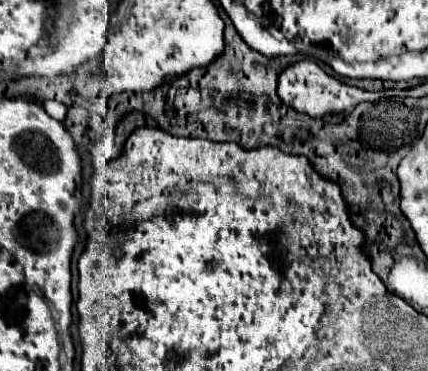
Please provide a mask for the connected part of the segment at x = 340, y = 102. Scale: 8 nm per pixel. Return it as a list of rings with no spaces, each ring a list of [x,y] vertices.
[[[297,61],[291,63],[277,81],[277,93],[285,105],[291,105],[293,109],[307,113],[309,117],[323,117],[325,113],[339,113],[339,111],[351,111],[361,101],[373,101],[373,91],[363,91],[359,87],[351,87],[347,83],[341,83],[339,79],[327,75],[315,61]]]

